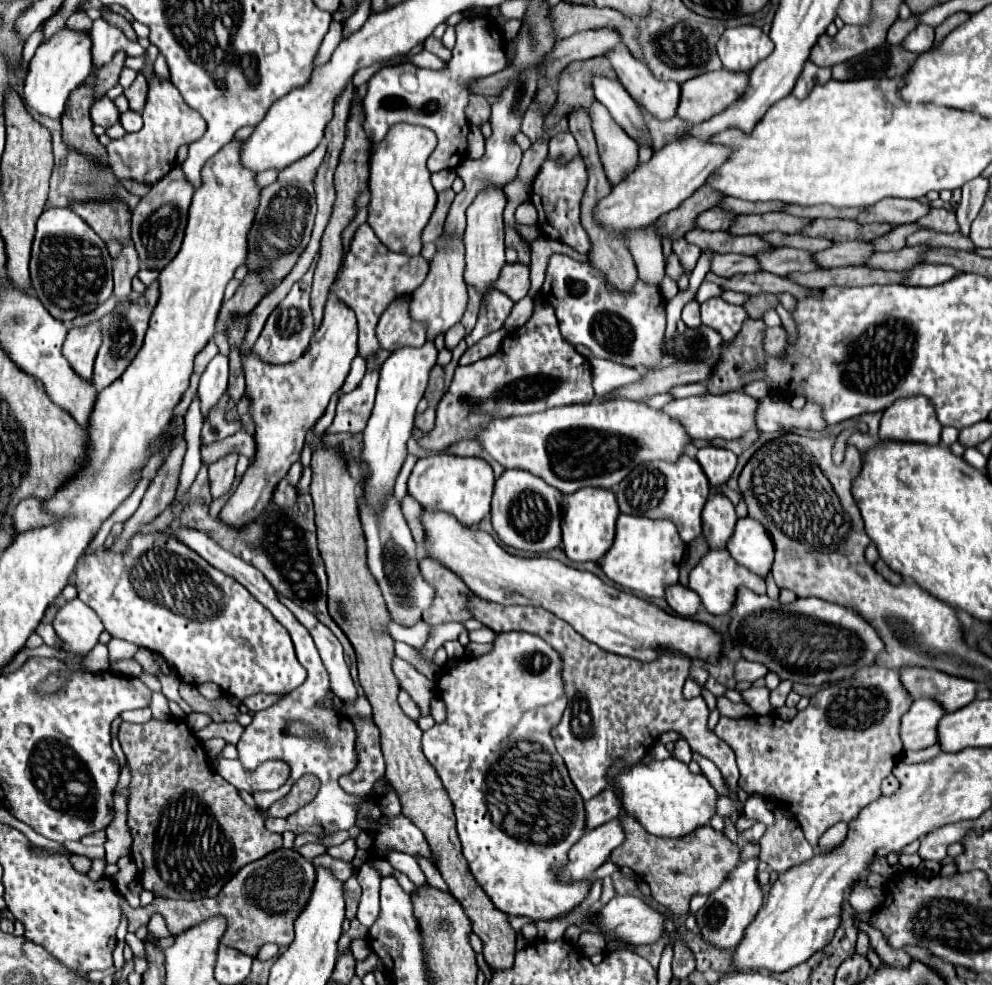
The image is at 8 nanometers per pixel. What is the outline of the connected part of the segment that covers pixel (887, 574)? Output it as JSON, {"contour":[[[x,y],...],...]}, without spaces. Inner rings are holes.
{"contour":[[[877,560],[877,562],[875,562],[875,570],[877,570],[887,582],[891,582],[891,584],[901,584],[901,582],[903,582],[903,578],[901,578],[897,572],[893,572],[883,560]]]}

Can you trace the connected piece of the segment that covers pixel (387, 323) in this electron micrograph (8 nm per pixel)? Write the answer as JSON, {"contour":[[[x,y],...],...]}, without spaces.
{"contour":[[[401,296],[395,298],[383,312],[377,324],[377,338],[381,348],[393,352],[407,346],[423,346],[427,336],[425,328],[409,316],[409,306],[401,304]]]}

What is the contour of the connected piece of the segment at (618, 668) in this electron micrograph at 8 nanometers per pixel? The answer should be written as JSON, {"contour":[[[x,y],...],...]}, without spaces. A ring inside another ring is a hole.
{"contour":[[[477,596],[471,598],[469,608],[473,616],[493,632],[499,634],[523,630],[537,634],[561,654],[569,704],[559,726],[551,730],[551,736],[583,800],[591,800],[611,786],[613,778],[609,776],[609,768],[617,760],[623,760],[625,768],[631,768],[643,758],[643,754],[649,752],[663,732],[675,730],[689,742],[693,752],[709,758],[721,770],[723,778],[733,790],[731,800],[735,802],[739,772],[733,750],[707,728],[709,708],[703,697],[689,702],[683,698],[681,688],[687,680],[691,664],[683,654],[661,652],[657,662],[639,662],[601,650],[599,646],[581,638],[565,620],[559,620],[543,608],[513,606],[513,610],[507,610],[501,604],[493,604]]]}

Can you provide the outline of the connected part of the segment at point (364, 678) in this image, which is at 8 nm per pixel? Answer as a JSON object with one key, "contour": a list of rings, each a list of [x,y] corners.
{"contour":[[[341,446],[337,448],[317,448],[311,460],[313,480],[311,480],[311,496],[315,504],[315,522],[317,522],[317,538],[321,558],[325,562],[327,578],[329,578],[329,614],[339,624],[339,628],[349,638],[357,656],[359,684],[365,690],[365,696],[373,708],[373,720],[381,730],[381,748],[387,764],[387,780],[397,790],[403,816],[407,816],[429,840],[431,852],[439,860],[439,872],[447,882],[451,894],[463,906],[467,918],[471,920],[471,930],[483,942],[483,956],[489,968],[511,968],[515,960],[515,932],[509,926],[507,914],[497,910],[485,890],[473,880],[465,858],[461,856],[461,842],[457,840],[453,804],[435,772],[435,768],[425,760],[421,750],[421,728],[415,720],[411,720],[401,706],[397,704],[399,684],[393,676],[393,638],[385,632],[385,624],[389,624],[389,612],[381,590],[377,588],[375,578],[367,568],[365,556],[365,536],[359,520],[357,508],[357,480],[347,472],[345,460],[341,460]]]}

